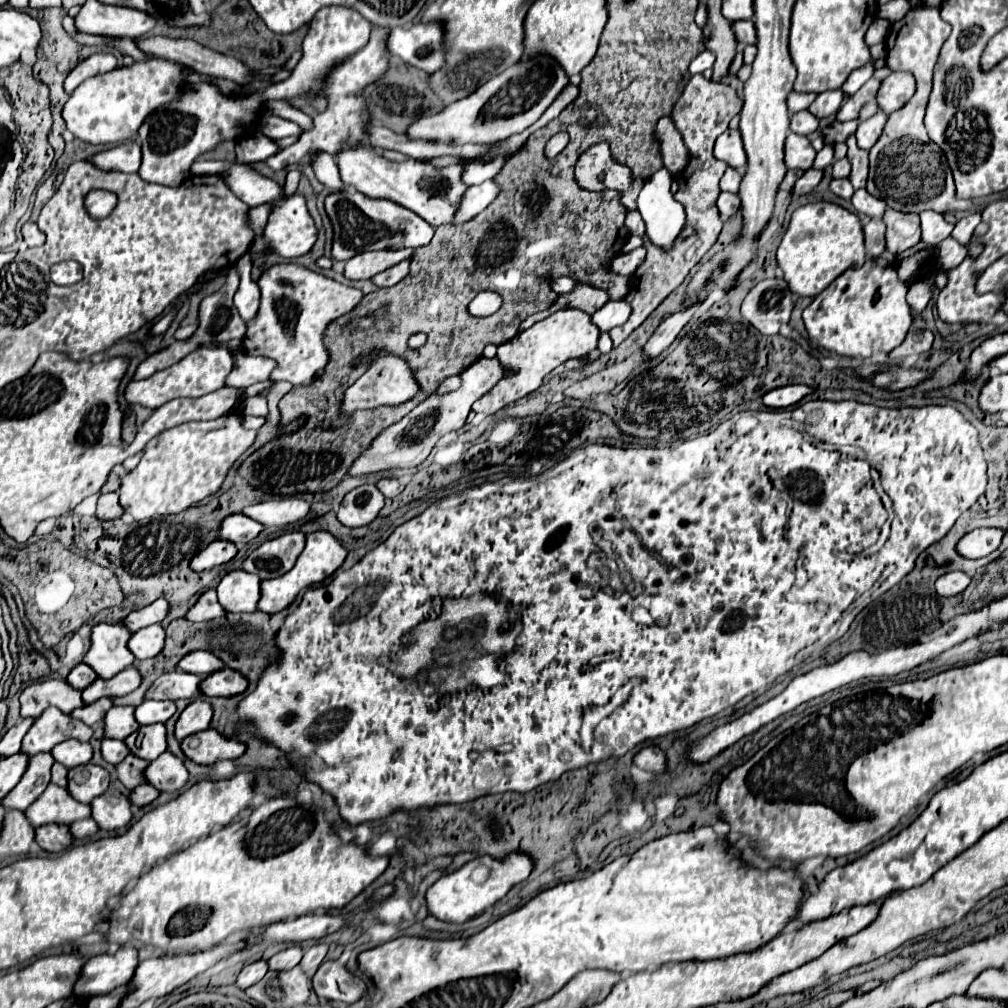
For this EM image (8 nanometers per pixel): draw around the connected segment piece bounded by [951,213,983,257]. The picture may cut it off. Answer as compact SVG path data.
M980 213L966 216L956 223L951 233L951 237L967 248L971 257L978 257L983 250L983 247L978 247L979 244L977 242L971 241L975 227L977 227L981 220L982 218Z

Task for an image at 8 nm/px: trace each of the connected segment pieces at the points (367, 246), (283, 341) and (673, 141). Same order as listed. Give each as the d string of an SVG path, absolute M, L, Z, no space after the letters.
M353 187L333 191L325 197L325 211L333 223L333 259L347 261L363 251L375 249L403 249L427 245L433 237L433 227L411 209L389 199L373 199Z
M277 263L273 267L269 267L267 271L261 273L259 277L259 287L261 287L261 313L257 313L255 319L251 319L247 323L247 337L245 337L245 349L251 355L267 355L271 359L277 359L277 369L271 373L271 379L283 379L289 381L293 385L305 385L309 381L315 379L315 375L319 377L323 373L323 367L327 363L327 349L323 345L323 331L325 327L337 319L339 315L349 313L363 297L363 293L355 287L347 287L347 285L339 285L335 287L335 281L315 273L307 267L301 267L297 263Z
M661 117L655 125L655 137L659 141L659 153L663 163L672 174L677 174L685 169L689 161L689 151L683 143L681 133L675 129L671 117Z

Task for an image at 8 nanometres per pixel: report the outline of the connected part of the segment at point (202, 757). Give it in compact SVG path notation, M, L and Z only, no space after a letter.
M215 729L193 733L181 741L181 749L187 759L197 765L211 765L221 759L237 759L243 755L245 745L221 737Z

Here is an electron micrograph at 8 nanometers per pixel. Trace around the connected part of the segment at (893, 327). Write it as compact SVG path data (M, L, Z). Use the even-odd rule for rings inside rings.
M885 257L867 259L863 267L847 269L823 293L813 297L813 301L803 311L803 321L805 321L809 337L815 339L819 347L833 351L837 355L867 359L875 351L889 353L897 345L901 345L901 341L905 339L905 333L911 327L911 309L905 301L905 283L897 277L895 267Z

